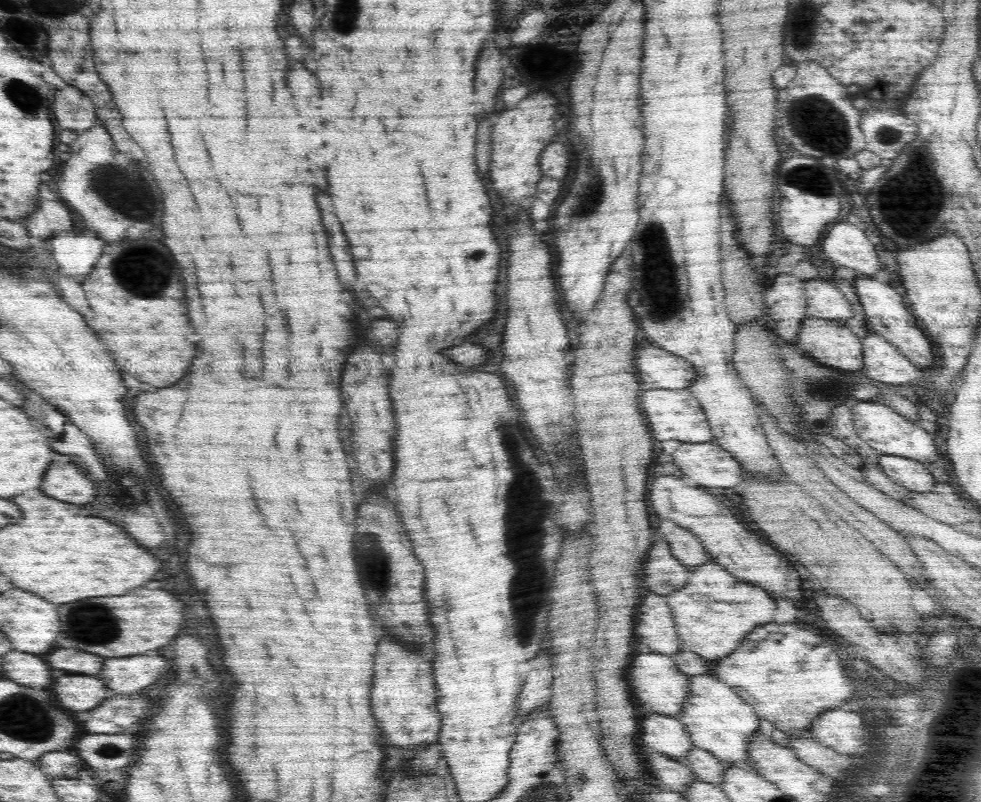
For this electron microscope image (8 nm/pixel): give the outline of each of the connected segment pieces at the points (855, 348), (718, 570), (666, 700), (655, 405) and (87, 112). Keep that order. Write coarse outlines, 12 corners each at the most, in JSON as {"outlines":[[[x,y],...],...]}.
{"outlines":[[[807,317],[795,344],[842,370],[863,368],[862,343],[844,322]],[[714,560],[666,596],[686,648],[728,656],[776,602]],[[634,652],[625,673],[644,713],[678,717],[690,676],[672,655]],[[642,389],[656,440],[708,442],[705,412],[686,389]],[[58,90],[52,110],[64,130],[99,124],[94,104],[80,90]]]}

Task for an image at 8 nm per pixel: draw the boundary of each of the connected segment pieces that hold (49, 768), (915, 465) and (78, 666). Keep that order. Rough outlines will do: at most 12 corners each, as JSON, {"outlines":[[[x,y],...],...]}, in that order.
{"outlines":[[[70,750],[42,754],[50,778],[76,778],[86,764]],[[882,454],[878,465],[909,491],[930,492],[936,482],[923,463]],[[60,648],[44,658],[76,674],[98,674],[106,662],[96,654]]]}

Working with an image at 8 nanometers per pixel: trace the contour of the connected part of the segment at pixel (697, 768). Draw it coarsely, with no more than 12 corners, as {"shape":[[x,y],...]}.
{"shape":[[697,746],[683,759],[698,780],[720,784],[724,772],[744,762],[721,762]]}

